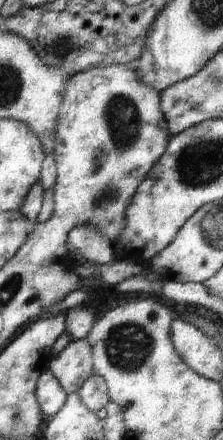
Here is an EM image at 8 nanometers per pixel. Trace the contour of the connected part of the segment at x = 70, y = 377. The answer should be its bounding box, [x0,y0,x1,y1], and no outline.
[46,339,93,393]

